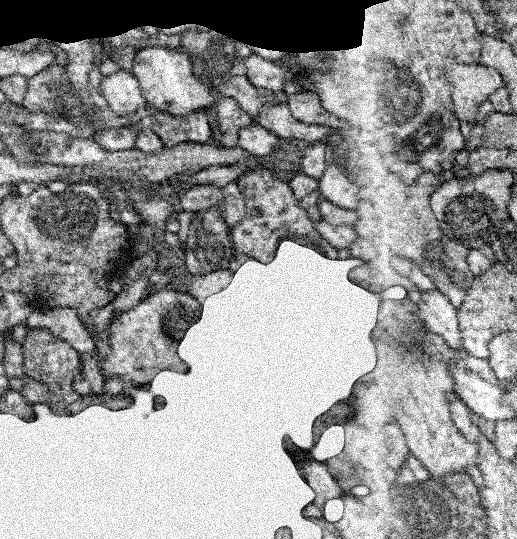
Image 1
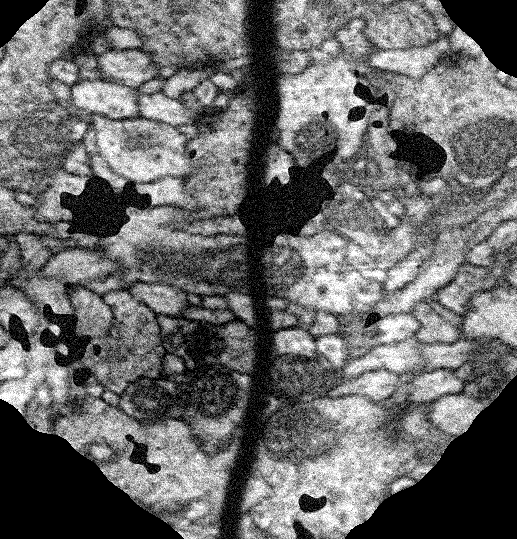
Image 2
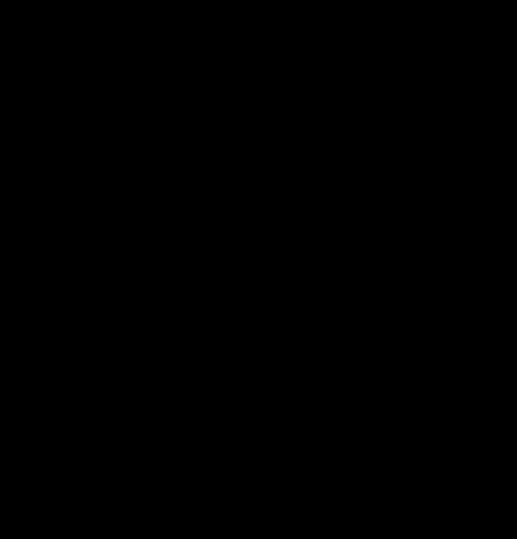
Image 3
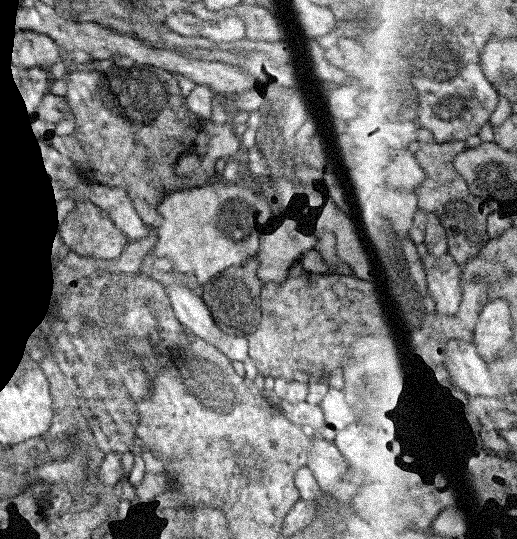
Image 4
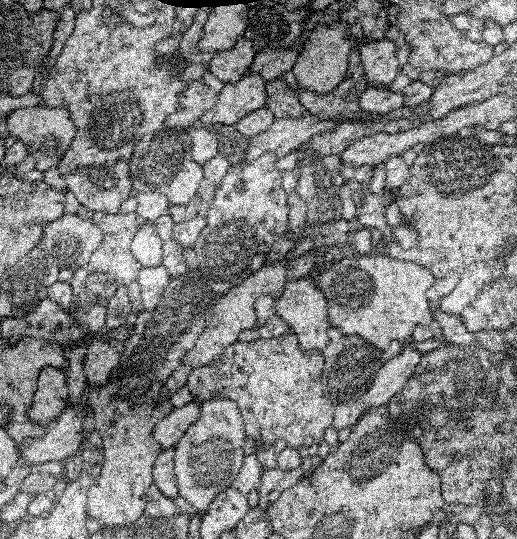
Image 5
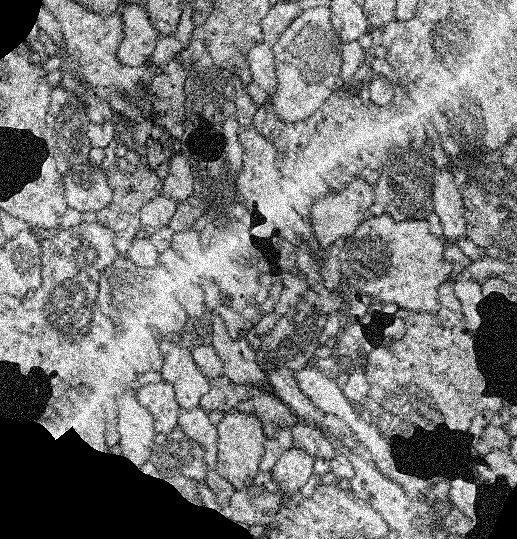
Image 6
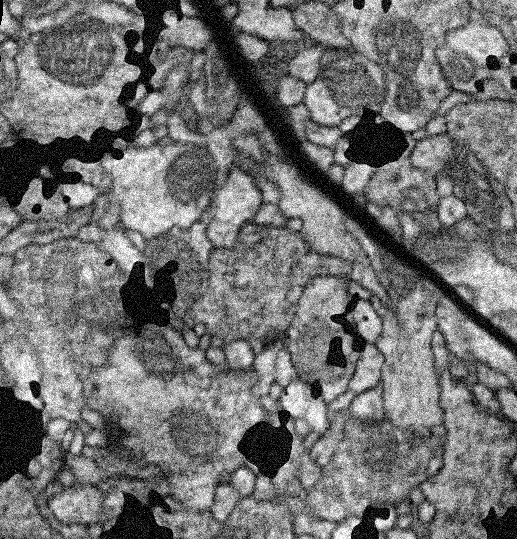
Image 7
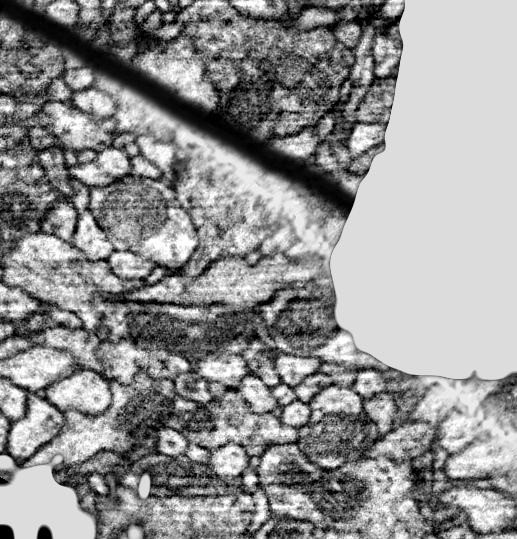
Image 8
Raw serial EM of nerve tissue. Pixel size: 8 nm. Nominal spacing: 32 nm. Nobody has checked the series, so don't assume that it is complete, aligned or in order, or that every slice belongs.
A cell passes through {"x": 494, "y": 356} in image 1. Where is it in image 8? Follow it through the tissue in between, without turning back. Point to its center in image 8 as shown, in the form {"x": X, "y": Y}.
{"x": 88, "y": 393}

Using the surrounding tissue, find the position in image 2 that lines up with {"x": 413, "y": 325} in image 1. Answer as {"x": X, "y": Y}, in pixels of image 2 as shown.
{"x": 175, "y": 275}

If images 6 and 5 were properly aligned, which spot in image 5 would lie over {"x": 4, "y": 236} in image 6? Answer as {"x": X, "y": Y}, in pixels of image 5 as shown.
{"x": 21, "y": 158}

